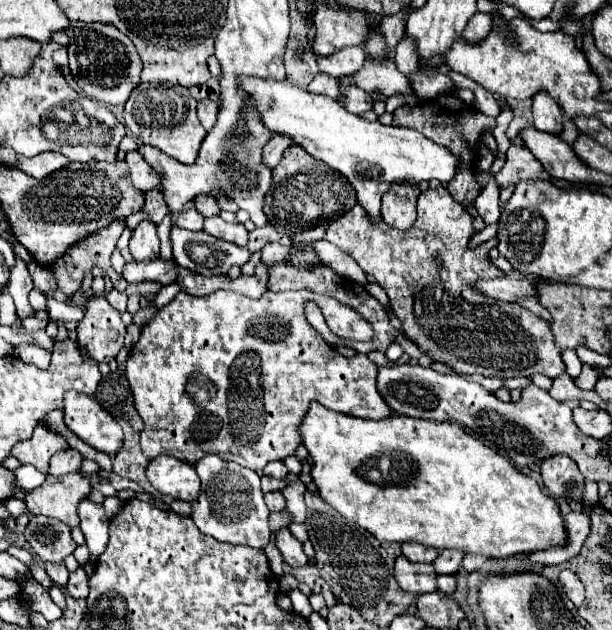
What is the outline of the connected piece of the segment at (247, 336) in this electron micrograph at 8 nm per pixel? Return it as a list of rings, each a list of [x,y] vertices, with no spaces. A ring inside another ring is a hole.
[[[180,291],[168,305],[160,307],[158,313],[142,327],[140,339],[132,347],[126,367],[126,375],[130,369],[128,381],[134,393],[136,411],[144,421],[144,431],[140,433],[144,455],[148,459],[172,455],[180,461],[196,463],[200,457],[214,453],[226,461],[234,461],[260,473],[266,463],[294,455],[300,445],[298,425],[302,415],[308,411],[310,401],[318,401],[332,411],[364,419],[382,419],[392,415],[390,407],[376,389],[378,367],[370,363],[366,355],[336,355],[304,317],[304,303],[308,299],[320,299],[320,303],[324,303],[322,307],[338,307],[336,299],[310,291],[266,291],[260,299],[248,299],[234,291],[214,291],[204,297]],[[194,373],[204,375],[216,389],[204,407],[186,391],[188,379]]]

